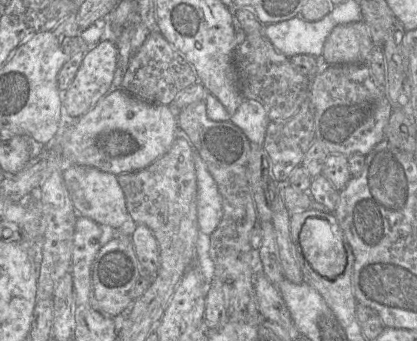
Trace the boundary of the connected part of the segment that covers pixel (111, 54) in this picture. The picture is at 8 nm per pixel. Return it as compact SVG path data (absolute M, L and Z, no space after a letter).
M100 40L87 50L73 81L63 92L69 119L86 114L110 91L117 57L118 48L112 40Z

